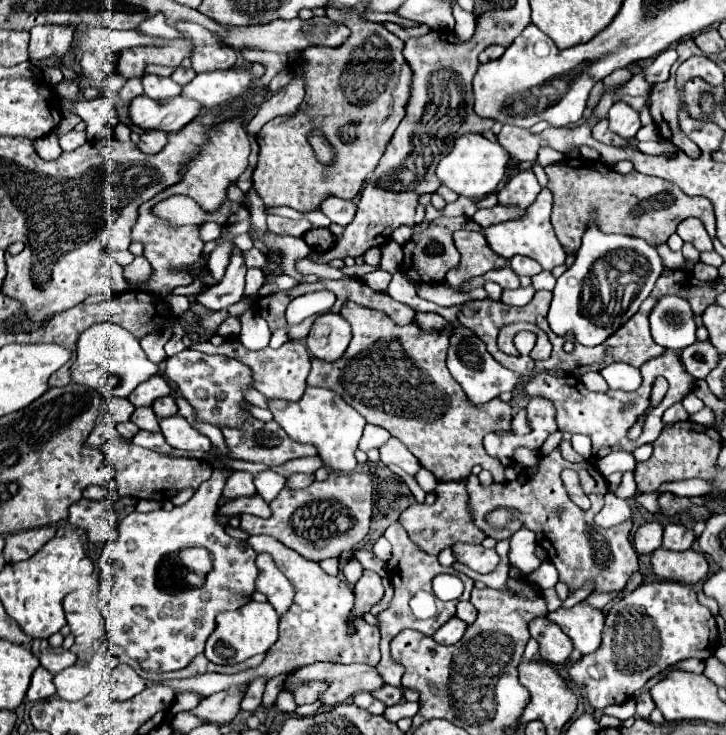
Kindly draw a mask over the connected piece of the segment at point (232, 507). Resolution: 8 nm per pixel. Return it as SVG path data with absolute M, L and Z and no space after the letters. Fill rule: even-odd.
M254 494L254 496L250 496L250 498L230 500L228 504L224 504L224 506L220 508L220 514L222 514L222 516L254 514L254 516L260 516L260 518L270 518L270 516L272 516L268 502L266 502L260 494Z

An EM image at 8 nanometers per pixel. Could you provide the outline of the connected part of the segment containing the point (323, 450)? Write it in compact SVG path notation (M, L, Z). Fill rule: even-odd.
M306 388L304 396L298 402L268 400L268 410L294 442L314 444L328 468L332 468L334 472L356 470L358 462L354 458L354 452L362 438L366 420L354 408L350 408L336 392L326 388Z

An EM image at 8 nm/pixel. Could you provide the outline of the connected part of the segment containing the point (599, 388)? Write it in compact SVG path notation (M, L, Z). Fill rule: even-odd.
M588 372L588 374L584 374L580 380L582 380L582 384L584 384L588 390L596 390L596 392L606 392L606 390L608 390L608 386L602 382L602 376L600 376L598 372Z

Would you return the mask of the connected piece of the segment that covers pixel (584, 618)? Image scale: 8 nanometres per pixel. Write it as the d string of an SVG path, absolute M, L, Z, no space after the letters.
M576 604L572 608L558 608L556 612L548 612L548 620L556 622L574 642L574 648L578 648L582 654L590 654L600 646L600 634L604 628L604 612L600 608L594 608L590 604Z

